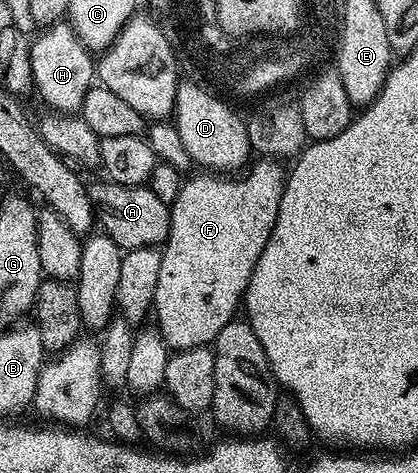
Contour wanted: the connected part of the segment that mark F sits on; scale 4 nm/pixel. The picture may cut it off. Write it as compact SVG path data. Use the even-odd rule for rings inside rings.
M266 156L260 157L255 161L252 161L246 169L236 173L234 176L228 176L223 172L192 173L190 177L182 183L180 191L177 192L175 202L170 203L171 223L169 224L165 245L161 250L161 272L157 276L157 292L155 293L153 318L159 321L156 322L157 329L163 333L163 338L172 351L188 350L194 346L211 346L215 338L221 332L221 328L225 328L225 324L229 324L236 317L235 309L237 309L238 306L240 309L241 303L244 301L247 293L247 285L253 276L253 268L257 264L257 260L261 256L261 252L265 248L265 244L269 240L269 236L275 227L277 212L281 204L281 196L283 195L283 183L285 181L285 166L282 161Z

